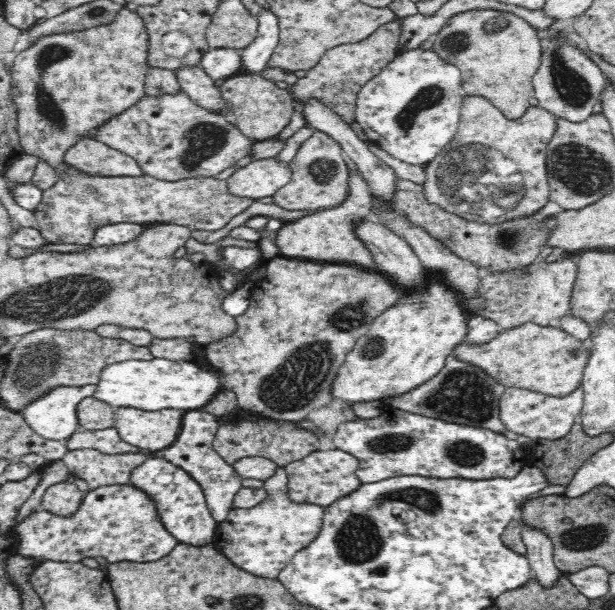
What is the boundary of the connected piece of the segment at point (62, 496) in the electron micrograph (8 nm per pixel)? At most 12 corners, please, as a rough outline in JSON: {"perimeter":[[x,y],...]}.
{"perimeter":[[73,480],[50,485],[39,510],[73,517],[84,494]]}

